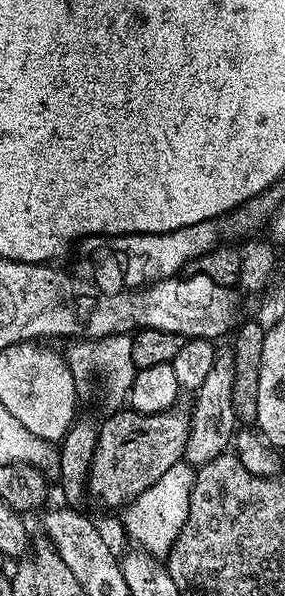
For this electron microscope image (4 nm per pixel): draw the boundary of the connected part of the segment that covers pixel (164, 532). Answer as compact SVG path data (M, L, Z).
M190 466L174 467L169 469L169 473L165 473L165 477L149 485L149 489L145 489L122 508L123 523L135 542L132 544L156 557L166 557L171 552L173 541L177 541L177 533L181 525L185 525L185 517L189 513L189 497L194 480L195 476Z

